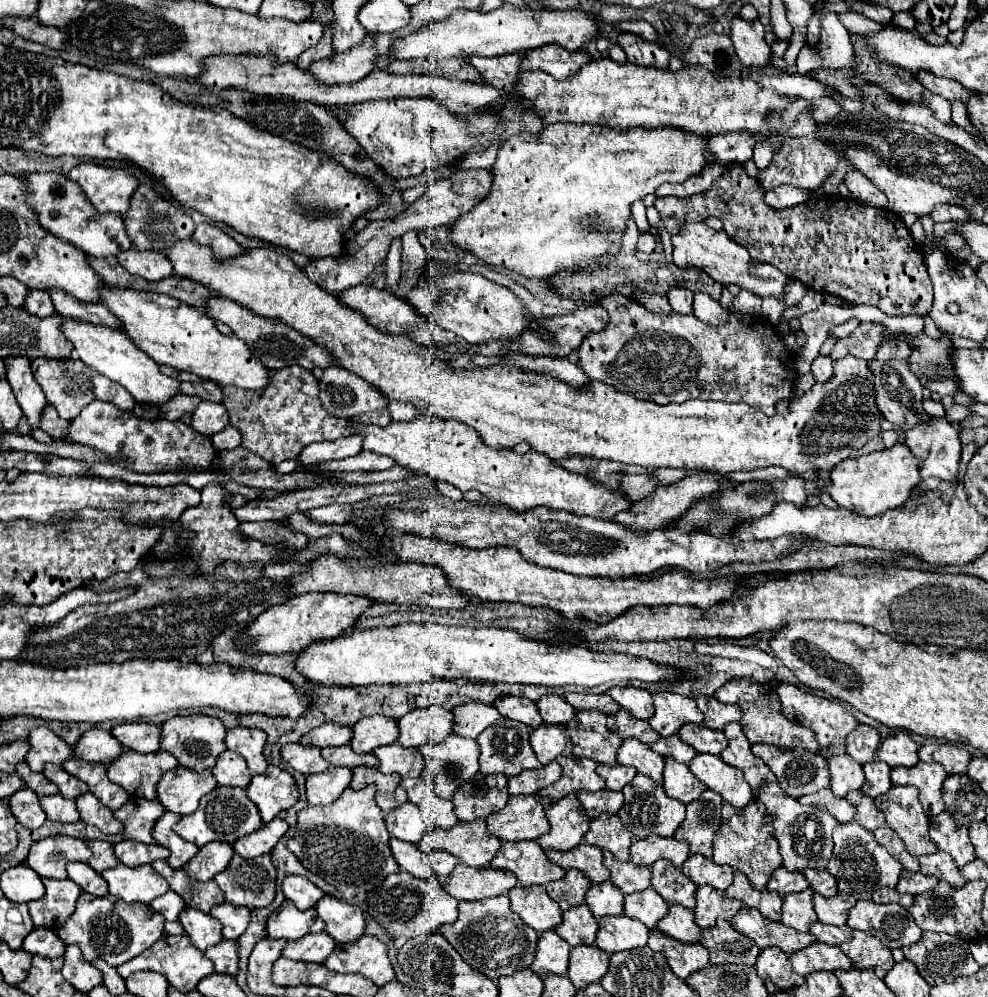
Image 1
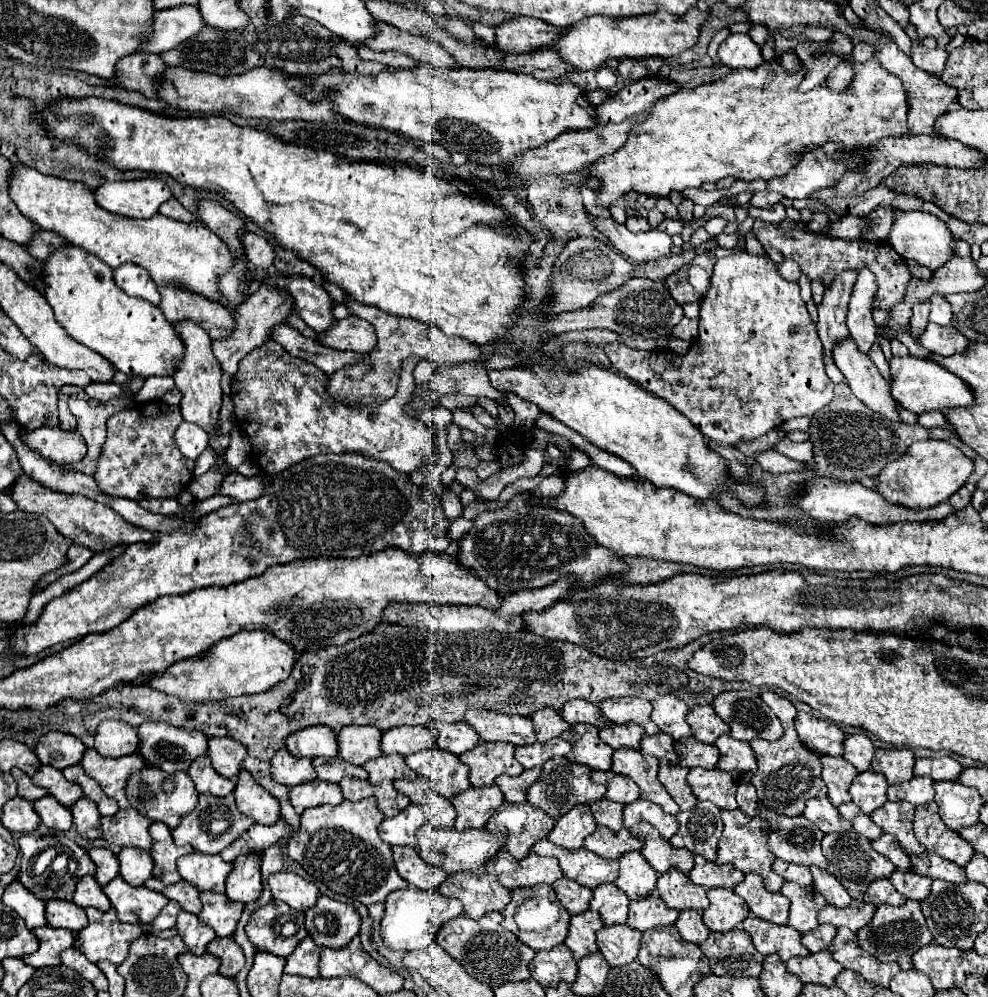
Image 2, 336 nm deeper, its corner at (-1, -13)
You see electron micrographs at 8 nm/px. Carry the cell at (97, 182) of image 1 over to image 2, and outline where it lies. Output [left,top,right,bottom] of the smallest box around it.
[94,179,172,219]

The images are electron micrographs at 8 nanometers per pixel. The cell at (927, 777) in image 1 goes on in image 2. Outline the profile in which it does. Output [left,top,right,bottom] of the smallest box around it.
[888,777,934,805]

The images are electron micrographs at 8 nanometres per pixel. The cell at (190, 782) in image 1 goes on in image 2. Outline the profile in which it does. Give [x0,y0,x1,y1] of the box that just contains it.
[126,767,198,829]

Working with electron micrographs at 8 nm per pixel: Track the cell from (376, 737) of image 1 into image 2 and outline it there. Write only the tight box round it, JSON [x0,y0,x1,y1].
[336,725,382,765]

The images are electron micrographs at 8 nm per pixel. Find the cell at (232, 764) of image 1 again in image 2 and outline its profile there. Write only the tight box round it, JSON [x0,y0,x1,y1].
[188,755,234,797]

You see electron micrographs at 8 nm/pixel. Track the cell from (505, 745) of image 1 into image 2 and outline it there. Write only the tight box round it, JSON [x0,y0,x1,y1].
[460,743,520,787]

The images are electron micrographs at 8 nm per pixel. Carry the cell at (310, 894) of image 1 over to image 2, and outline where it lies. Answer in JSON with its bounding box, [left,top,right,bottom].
[270,873,318,911]

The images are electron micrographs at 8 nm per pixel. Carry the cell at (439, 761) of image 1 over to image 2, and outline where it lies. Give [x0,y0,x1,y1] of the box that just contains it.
[406,749,470,799]

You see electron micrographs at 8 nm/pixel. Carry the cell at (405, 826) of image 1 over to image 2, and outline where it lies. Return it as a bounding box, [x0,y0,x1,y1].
[380,803,424,847]

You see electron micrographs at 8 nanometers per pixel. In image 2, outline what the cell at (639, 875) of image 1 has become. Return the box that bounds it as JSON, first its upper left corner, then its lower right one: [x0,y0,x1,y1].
[616,851,658,899]

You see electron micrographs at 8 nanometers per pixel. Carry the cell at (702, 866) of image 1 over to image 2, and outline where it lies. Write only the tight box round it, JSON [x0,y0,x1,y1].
[688,857,744,889]

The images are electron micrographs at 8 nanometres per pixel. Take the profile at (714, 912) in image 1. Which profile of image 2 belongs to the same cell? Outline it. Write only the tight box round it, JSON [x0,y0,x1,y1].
[702,889,750,931]

